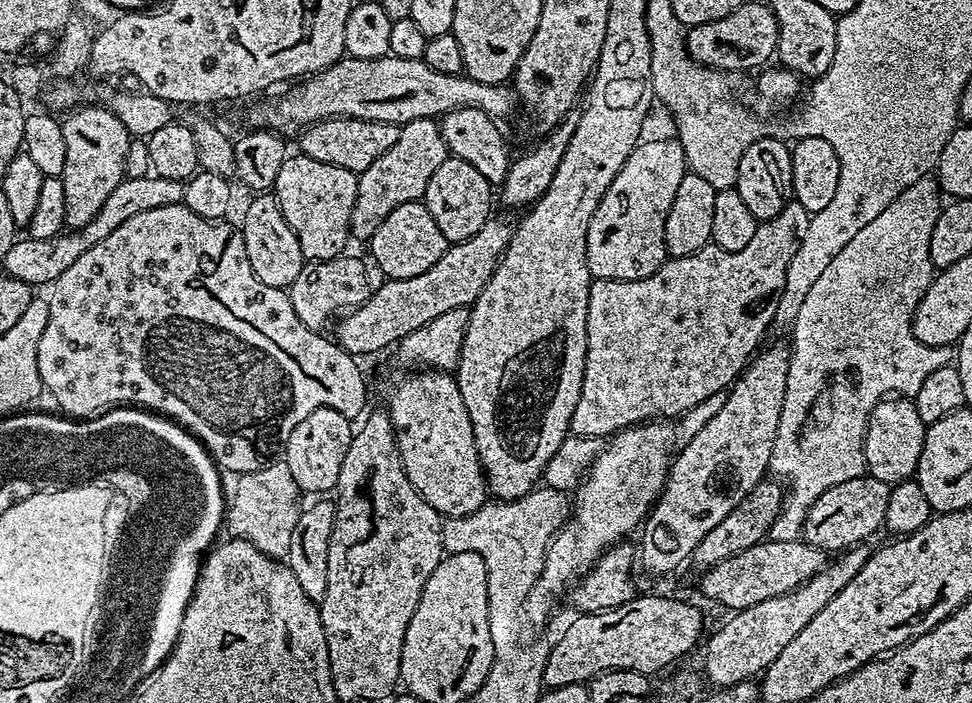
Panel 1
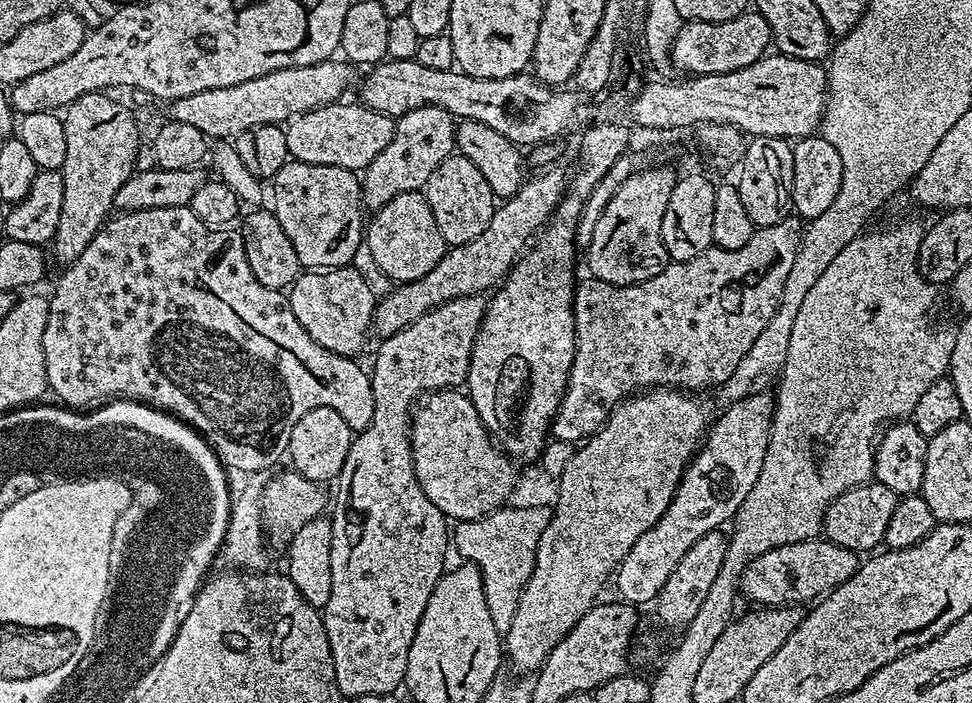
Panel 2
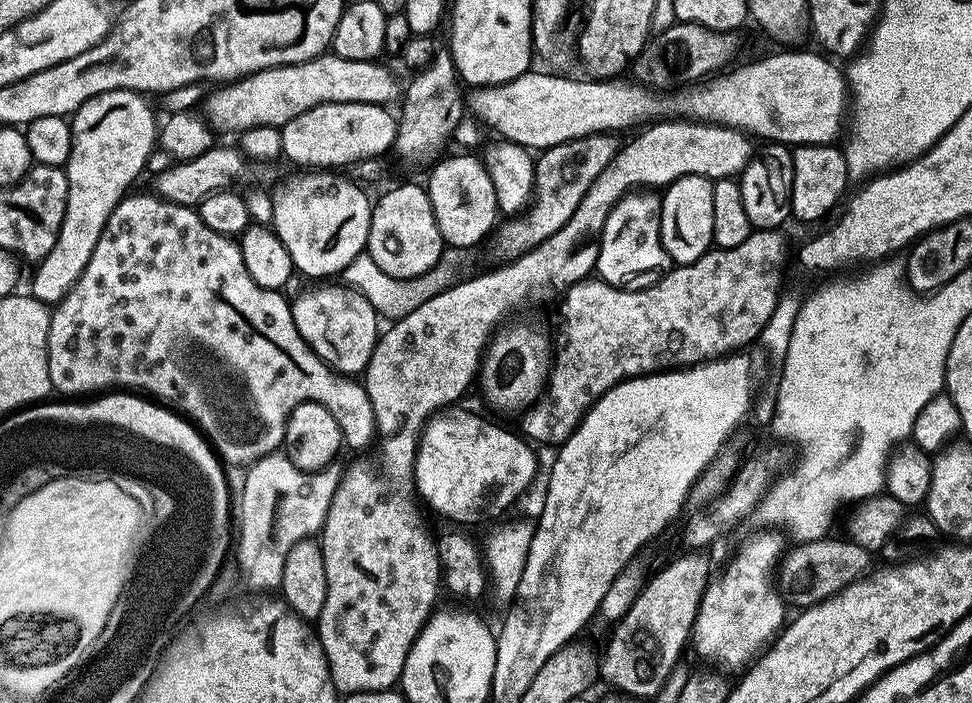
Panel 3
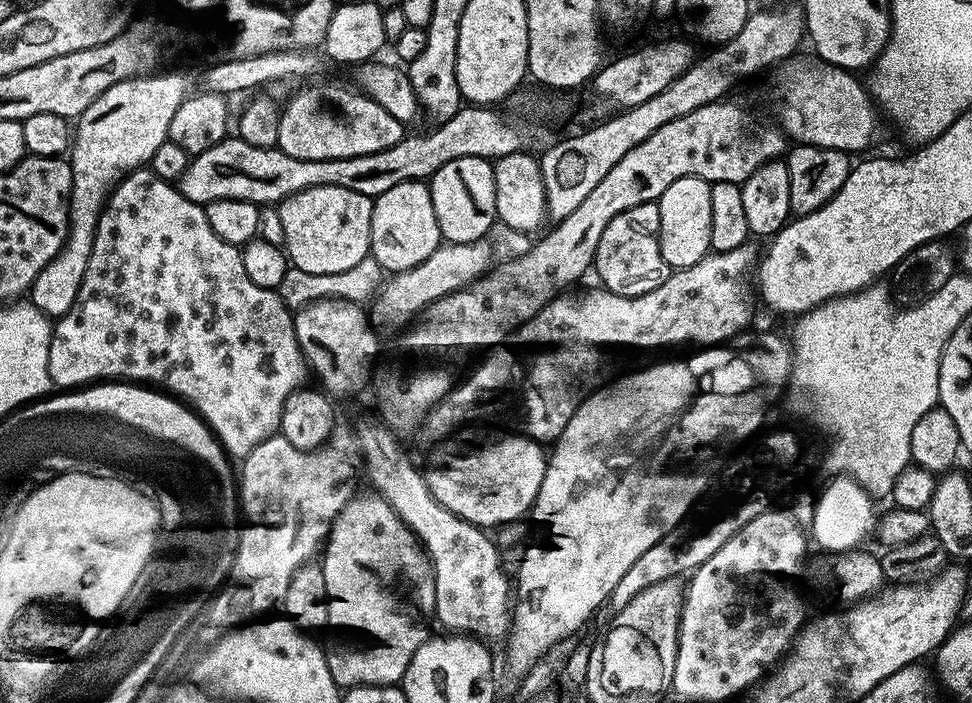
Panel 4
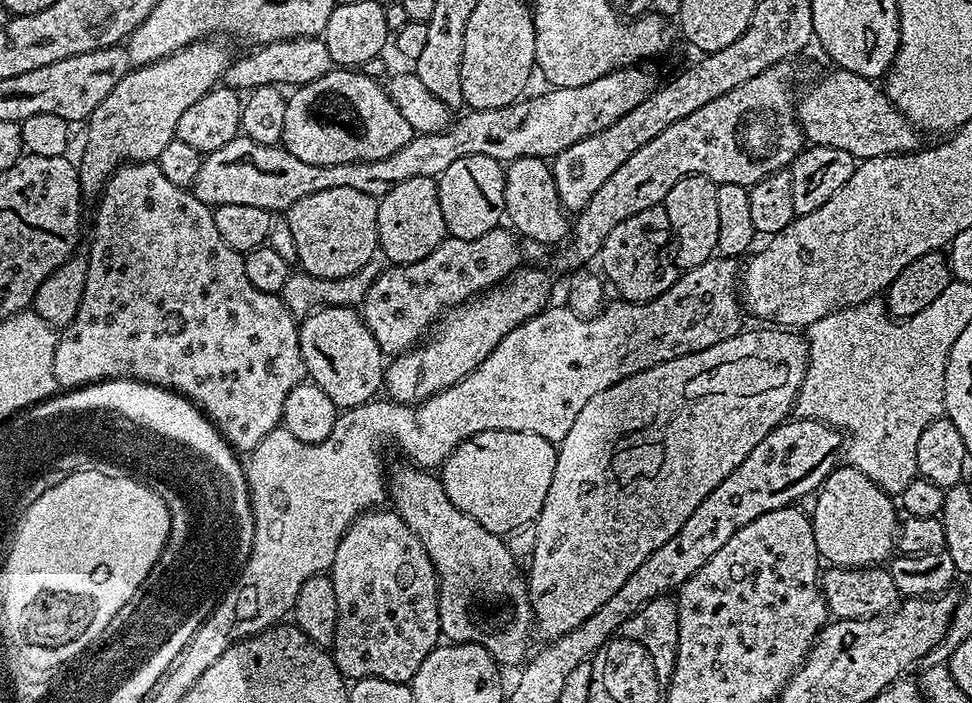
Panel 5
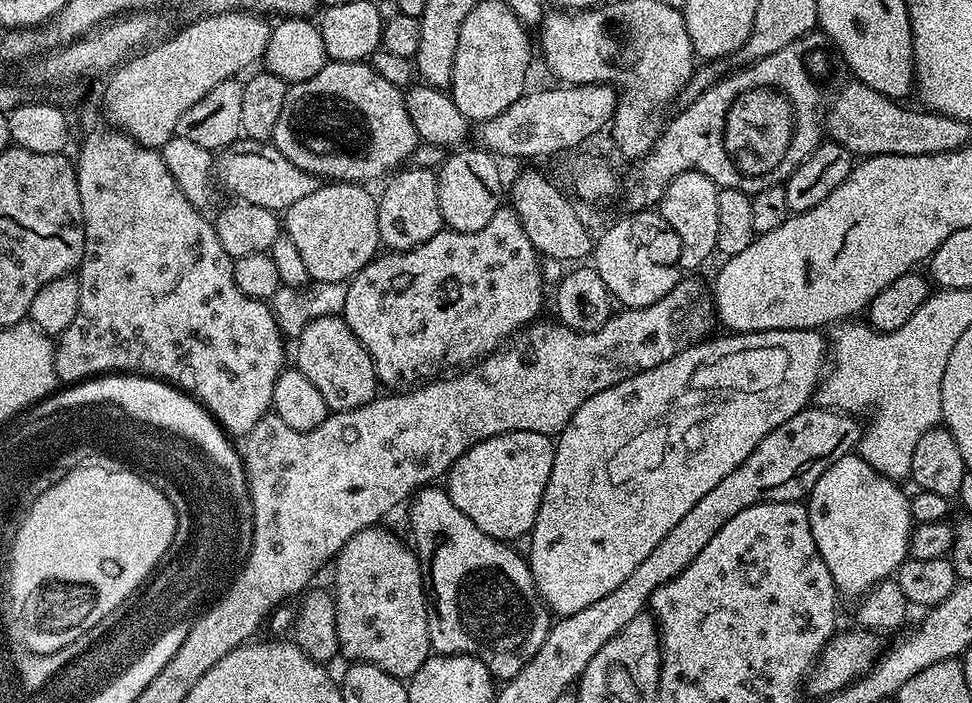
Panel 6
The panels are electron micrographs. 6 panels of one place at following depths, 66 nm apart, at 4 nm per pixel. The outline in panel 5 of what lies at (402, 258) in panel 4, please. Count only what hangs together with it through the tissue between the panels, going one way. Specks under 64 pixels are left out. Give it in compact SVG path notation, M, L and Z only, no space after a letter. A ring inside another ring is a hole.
M406 178L406 182L398 182L385 196L379 197L376 205L376 242L382 256L384 252L385 258L393 265L418 262L446 239L436 186L437 181L433 178Z

